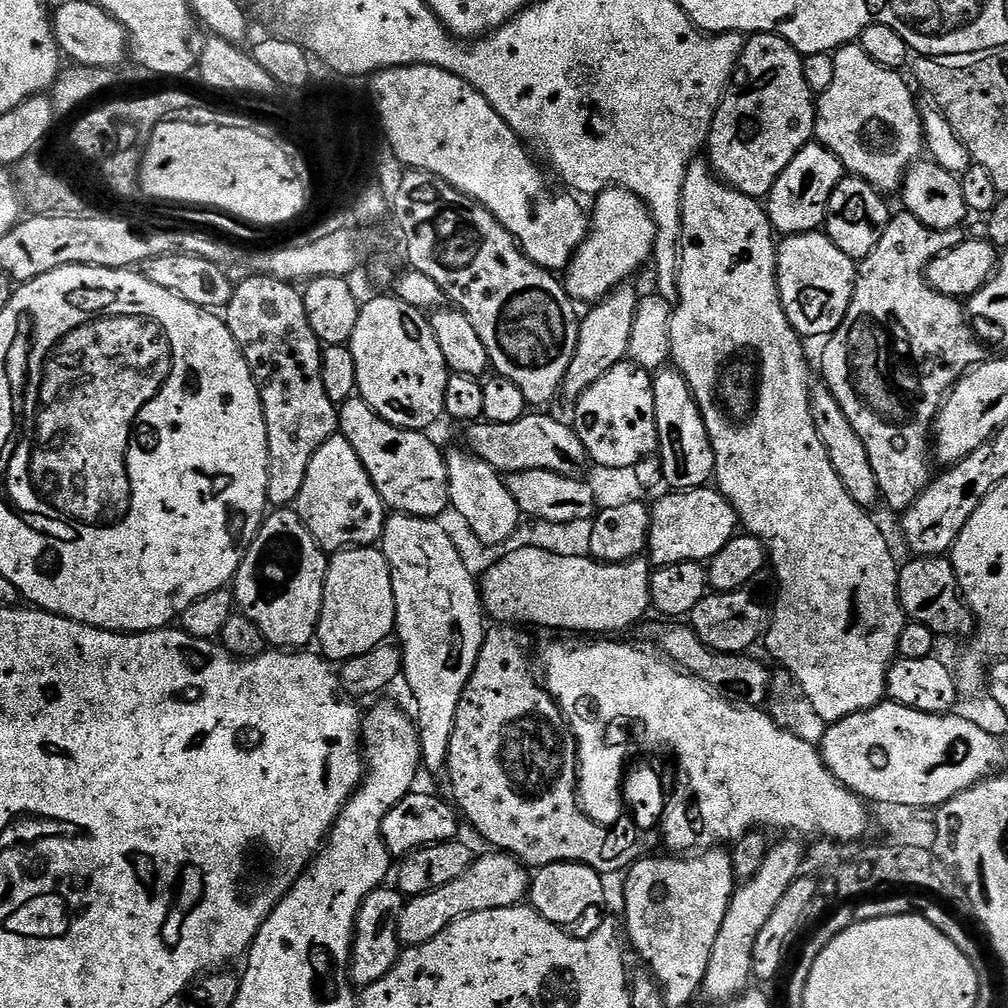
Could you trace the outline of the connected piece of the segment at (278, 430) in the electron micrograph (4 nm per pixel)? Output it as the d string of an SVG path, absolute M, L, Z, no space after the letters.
M253 274L235 285L232 300L226 309L226 323L230 334L234 334L244 355L244 362L250 366L252 378L256 380L260 391L268 439L268 503L276 510L287 508L295 505L302 490L302 482L306 482L310 458L318 454L320 447L330 437L337 435L340 427L337 405L326 398L326 389L322 386L322 345L314 330L310 330L301 289L276 276Z

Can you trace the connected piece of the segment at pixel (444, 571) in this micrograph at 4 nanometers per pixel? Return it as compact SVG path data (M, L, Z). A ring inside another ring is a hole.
M399 514L389 515L384 522L382 551L386 558L386 562L390 566L392 585L394 586L394 606L396 607L396 630L394 636L398 641L398 647L402 657L402 680L403 683L408 683L408 692L412 695L413 702L416 703L414 723L416 725L416 733L420 739L420 759L422 761L422 768L423 771L428 771L432 776L443 777L448 771L450 734L454 732L454 718L458 712L458 702L462 702L462 694L466 690L466 682L470 682L470 674L474 674L474 666L480 657L482 642L486 635L486 627L484 628L486 613L482 603L482 588L478 583L477 577L476 580L472 577L472 572L468 569L467 562L460 557L460 552L456 549L456 544L452 541L451 534L448 533L440 523L441 521L439 519L427 520L426 518L418 518L417 516L402 516Z

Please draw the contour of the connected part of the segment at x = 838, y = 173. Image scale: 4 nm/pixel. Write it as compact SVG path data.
M813 142L798 150L794 162L782 170L778 182L774 182L766 198L766 211L773 233L785 237L823 229L828 218L830 198L845 175L842 162L838 162L836 155L823 144Z

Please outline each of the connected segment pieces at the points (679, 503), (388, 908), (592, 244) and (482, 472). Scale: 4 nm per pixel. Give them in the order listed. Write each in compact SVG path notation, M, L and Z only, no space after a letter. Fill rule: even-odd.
M712 486L672 490L655 505L651 505L647 555L656 566L678 562L707 562L730 542L738 532L734 506ZM652 555L652 556L651 556Z
M392 886L375 888L362 902L356 915L356 935L352 937L352 959L348 970L348 978L357 989L366 989L386 978L399 960L402 945L398 938L398 918L405 903L404 893Z
M608 188L595 197L596 205L590 208L590 231L584 247L566 269L566 287L569 296L577 302L592 306L604 299L617 288L627 285L628 280L644 263L653 259L656 250L656 223L650 210L632 193L624 188Z
M467 447L447 449L448 498L451 507L468 523L468 528L484 544L504 544L516 532L522 513L510 494L505 477L495 472Z

